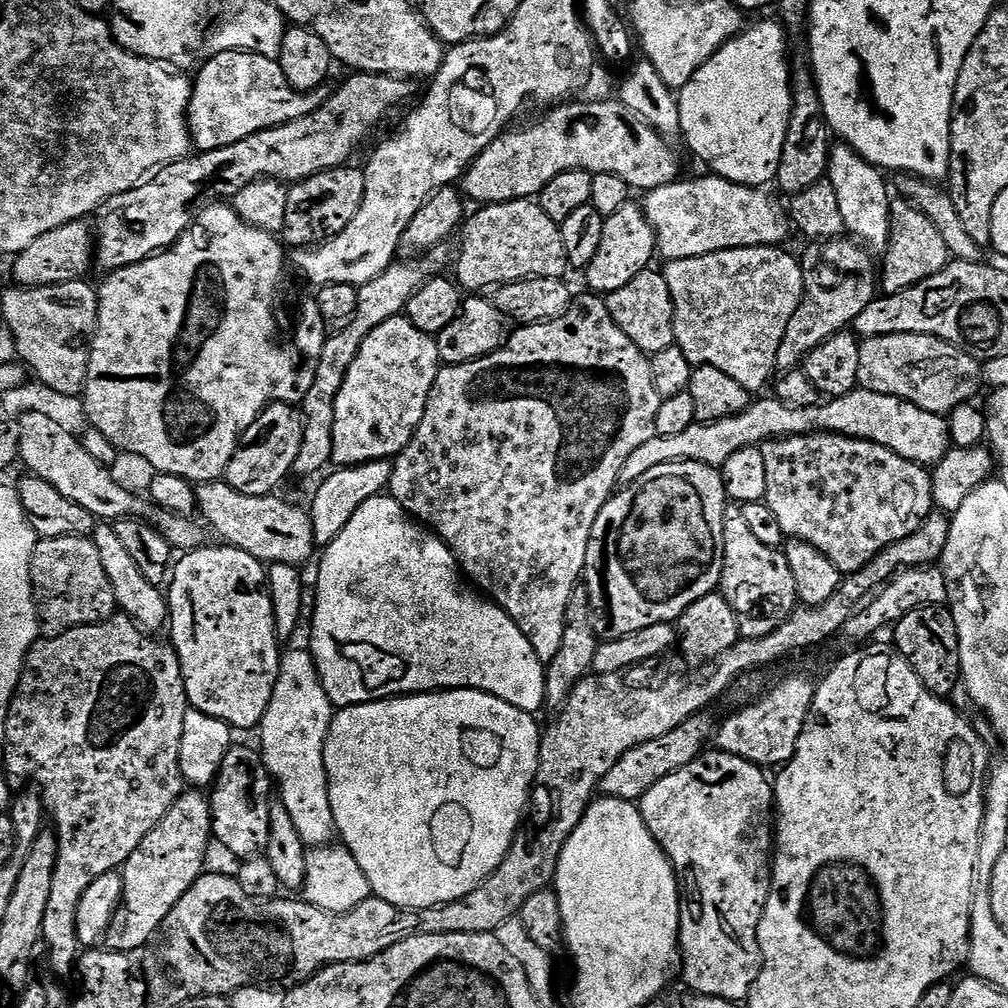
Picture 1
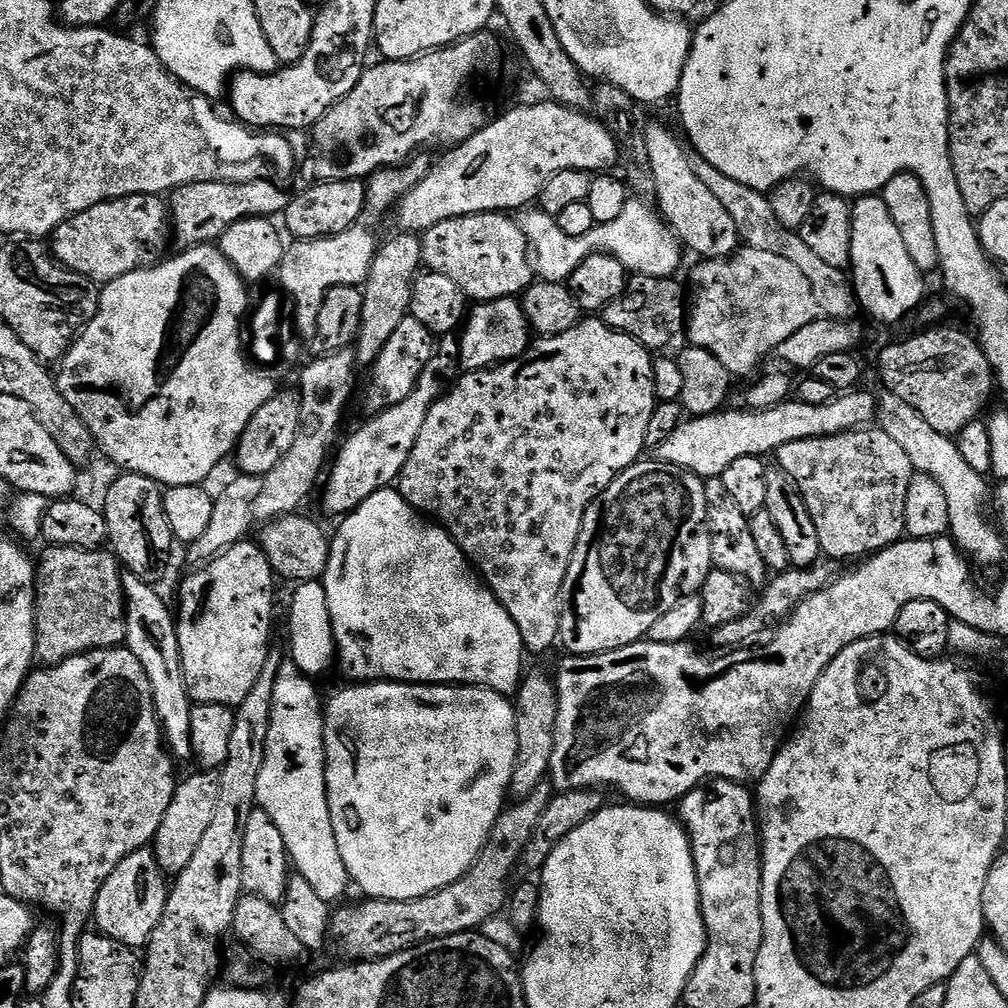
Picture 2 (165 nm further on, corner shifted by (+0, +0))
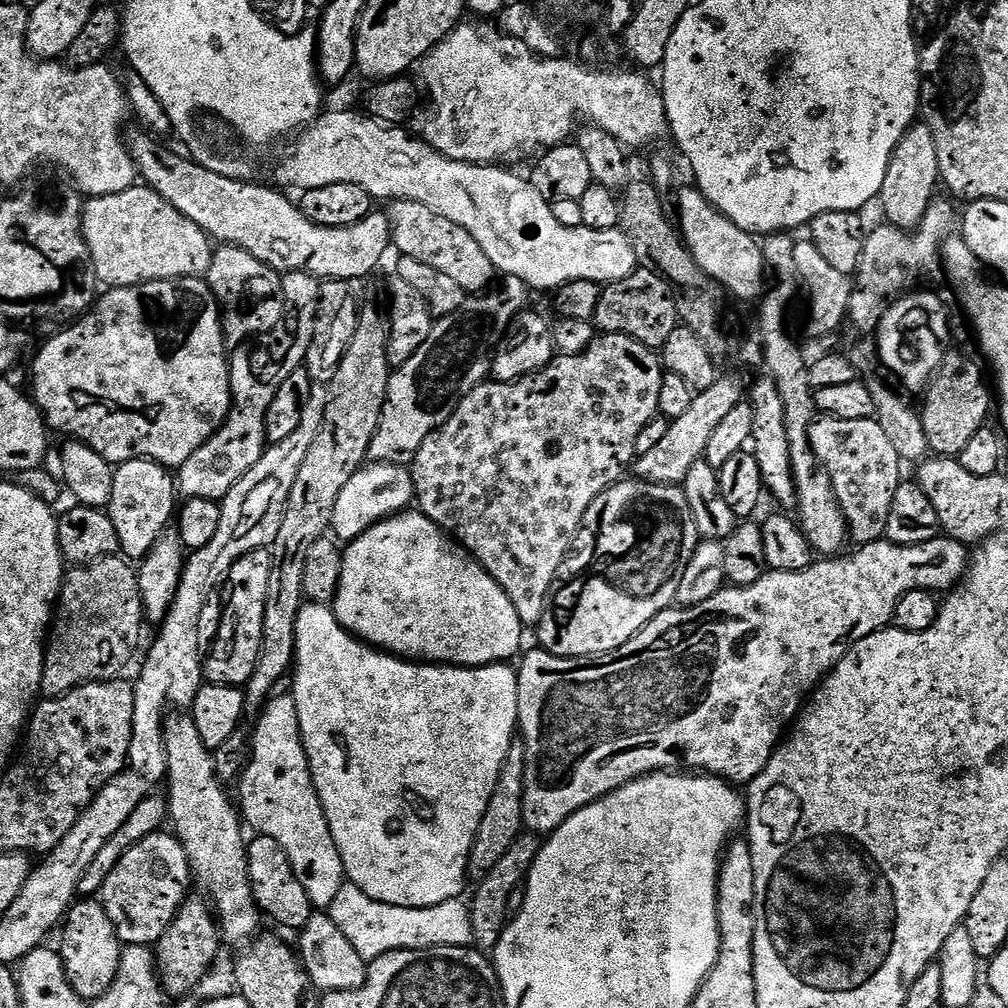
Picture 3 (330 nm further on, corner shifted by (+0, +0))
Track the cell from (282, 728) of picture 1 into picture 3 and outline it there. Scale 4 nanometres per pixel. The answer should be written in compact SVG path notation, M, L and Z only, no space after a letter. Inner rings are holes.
M290 694L280 695L273 695L269 699L259 715L260 722L256 730L252 736L250 735L250 759L238 780L238 785L240 784L238 811L243 823L253 833L274 838L274 842L278 842L278 846L286 850L286 858L290 858L290 866L294 866L294 874L298 882L302 882L302 890L306 890L313 909L327 910L330 902L334 902L334 898L338 895L338 890L346 882L344 863L342 854L338 854L334 834L330 834L330 826L326 822L326 814L322 810L322 802L318 798L318 790L310 774L298 726L298 706Z

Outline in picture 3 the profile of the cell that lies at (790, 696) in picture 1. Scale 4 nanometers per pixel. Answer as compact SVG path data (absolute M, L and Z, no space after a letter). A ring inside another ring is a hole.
M941 535L930 542L922 542L914 546L893 544L885 538L875 540L873 544L865 544L855 549L853 556L841 555L839 558L820 558L801 572L765 571L758 582L745 588L725 586L714 598L706 598L693 608L673 606L660 612L643 628L626 646L618 646L618 650L598 654L597 656L555 656L543 648L533 647L533 652L525 651L519 657L520 664L516 668L518 678L518 725L519 739L524 741L524 827L532 834L551 834L561 828L579 808L593 804L604 796L617 792L622 786L642 776L650 776L653 772L675 772L687 770L692 774L718 776L733 786L751 784L770 762L776 753L782 737L789 731L790 725L800 715L810 693L820 681L832 671L832 668L862 638L889 627L893 623L898 602L910 590L922 590L937 594L947 593L963 581L970 567L969 545Z

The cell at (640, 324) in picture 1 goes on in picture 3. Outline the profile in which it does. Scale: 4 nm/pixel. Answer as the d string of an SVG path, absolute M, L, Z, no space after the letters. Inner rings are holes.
M652 270L644 271L648 272L634 271L601 291L596 303L594 324L601 333L613 332L629 336L650 349L660 350L663 349L666 338L670 338L670 334L674 334L678 327L676 298L663 276Z

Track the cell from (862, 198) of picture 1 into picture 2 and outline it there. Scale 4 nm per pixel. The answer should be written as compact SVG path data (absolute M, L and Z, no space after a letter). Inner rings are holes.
M873 194L859 197L852 204L852 229L850 230L850 275L852 287L856 290L856 303L864 308L880 324L900 324L920 303L924 300L925 273L914 266L910 259L910 253L906 251L906 245L902 243L902 234L898 231L890 210L886 207L883 195Z

